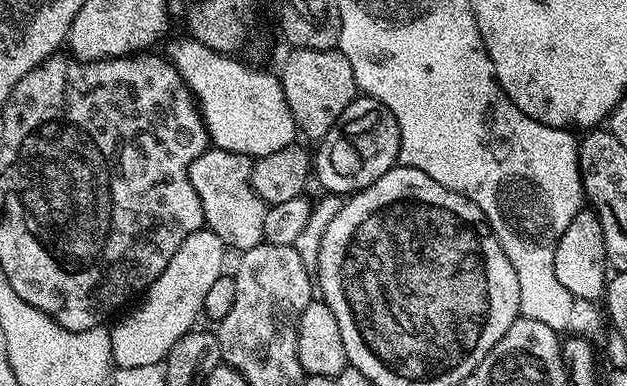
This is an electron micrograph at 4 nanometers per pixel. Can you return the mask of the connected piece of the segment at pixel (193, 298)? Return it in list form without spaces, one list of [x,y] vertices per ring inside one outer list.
[[[208,226],[183,238],[183,246],[179,246],[171,262],[167,262],[167,270],[163,270],[163,274],[159,274],[159,278],[155,278],[153,285],[145,289],[136,301],[137,309],[126,311],[120,317],[122,320],[109,328],[113,363],[117,367],[138,368],[161,364],[171,346],[175,346],[183,334],[194,331],[196,324],[193,323],[203,316],[203,298],[207,298],[207,290],[215,283],[215,278],[226,271],[225,252],[227,246],[219,234],[212,232]]]

